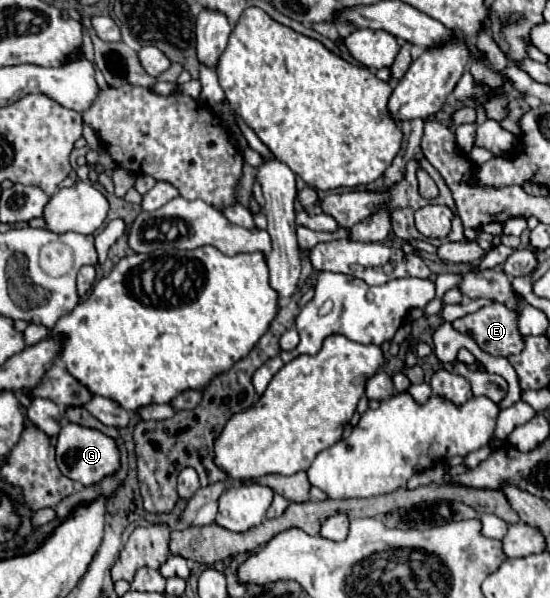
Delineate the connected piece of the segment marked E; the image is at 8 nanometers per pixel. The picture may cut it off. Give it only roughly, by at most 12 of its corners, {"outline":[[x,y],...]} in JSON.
{"outline":[[493,303],[455,319],[485,353],[523,351],[519,309]]}

